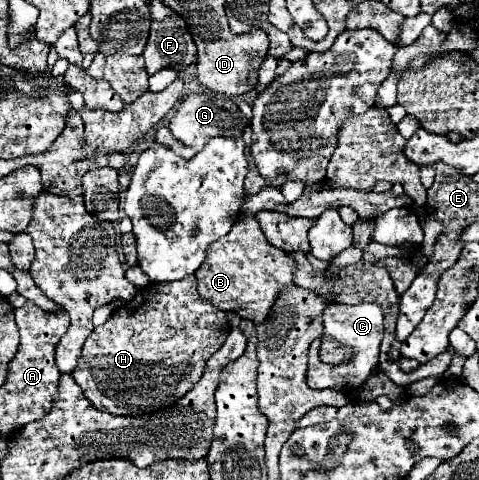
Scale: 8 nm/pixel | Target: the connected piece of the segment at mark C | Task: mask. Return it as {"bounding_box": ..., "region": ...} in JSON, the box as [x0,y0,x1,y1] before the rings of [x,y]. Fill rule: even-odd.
{"bounding_box":[307,303,383,393],"region":[[[329,303],[323,309],[323,331],[337,341],[355,349],[355,359],[343,365],[325,365],[319,361],[321,341],[315,339],[309,347],[309,367],[307,367],[307,385],[313,389],[335,389],[341,393],[349,393],[363,385],[363,381],[371,375],[379,361],[379,343],[383,339],[383,311],[375,303],[359,303],[359,305],[343,305]]]}

